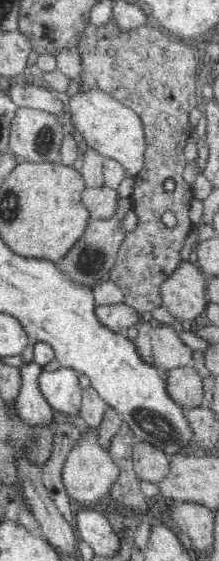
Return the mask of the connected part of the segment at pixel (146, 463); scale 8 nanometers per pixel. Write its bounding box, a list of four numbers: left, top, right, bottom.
[131,442,169,484]

